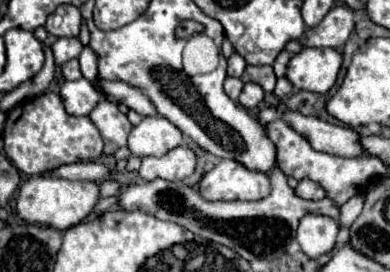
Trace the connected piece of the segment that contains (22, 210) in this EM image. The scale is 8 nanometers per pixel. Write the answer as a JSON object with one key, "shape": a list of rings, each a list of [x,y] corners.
{"shape":[[[33,175],[29,177],[17,197],[17,215],[27,223],[47,225],[59,231],[65,231],[77,223],[81,223],[99,201],[99,187],[91,181],[69,181],[51,175]]]}

